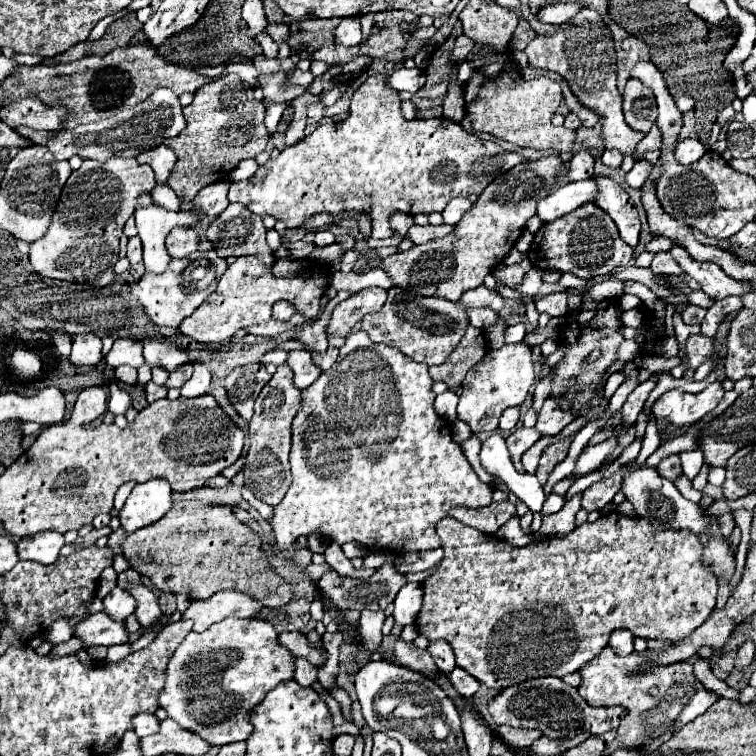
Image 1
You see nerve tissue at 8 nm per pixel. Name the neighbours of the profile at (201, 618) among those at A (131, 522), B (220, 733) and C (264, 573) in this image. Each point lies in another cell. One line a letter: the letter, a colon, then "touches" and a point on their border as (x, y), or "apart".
A: apart
B: touches (222, 620)
C: touches (231, 589)

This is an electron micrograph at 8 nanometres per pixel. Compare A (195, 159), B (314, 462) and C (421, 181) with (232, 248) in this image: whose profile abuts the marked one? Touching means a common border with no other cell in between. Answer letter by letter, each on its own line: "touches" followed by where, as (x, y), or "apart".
A: apart
B: apart
C: touches (247, 207)

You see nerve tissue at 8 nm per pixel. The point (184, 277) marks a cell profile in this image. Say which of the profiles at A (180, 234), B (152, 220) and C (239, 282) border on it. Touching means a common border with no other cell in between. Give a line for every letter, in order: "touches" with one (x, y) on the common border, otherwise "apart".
A: touches (185, 256)
B: touches (160, 272)
C: touches (205, 299)

